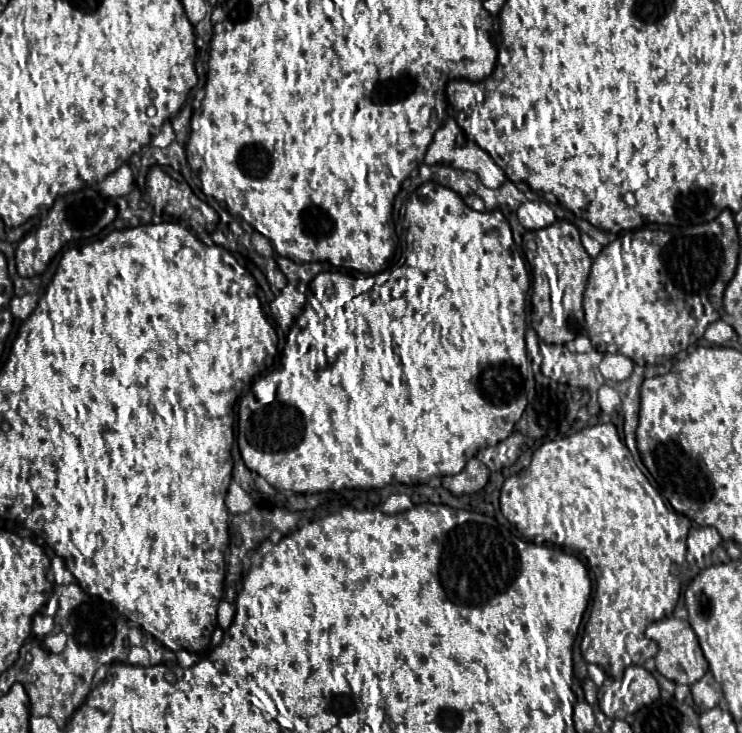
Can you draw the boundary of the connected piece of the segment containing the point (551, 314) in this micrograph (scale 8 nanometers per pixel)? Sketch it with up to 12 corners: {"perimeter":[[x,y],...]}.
{"perimeter":[[565,220],[538,230],[531,326],[545,344],[585,330],[591,256]]}

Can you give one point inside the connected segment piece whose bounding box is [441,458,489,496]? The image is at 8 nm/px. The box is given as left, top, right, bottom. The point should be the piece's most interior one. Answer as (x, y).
(474, 476)

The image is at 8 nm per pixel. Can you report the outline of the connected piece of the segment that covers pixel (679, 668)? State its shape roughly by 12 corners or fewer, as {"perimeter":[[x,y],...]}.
{"perimeter":[[657,620],[657,672],[691,686],[709,670],[687,620]]}

